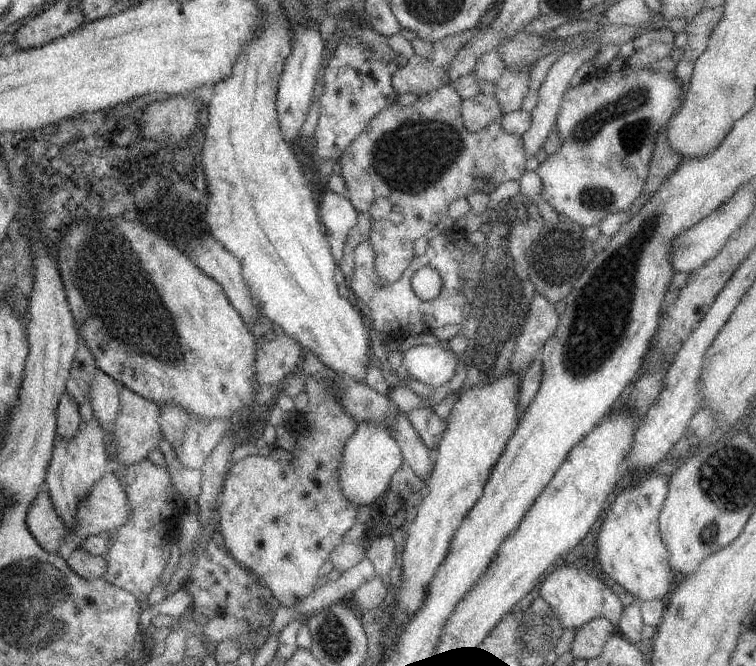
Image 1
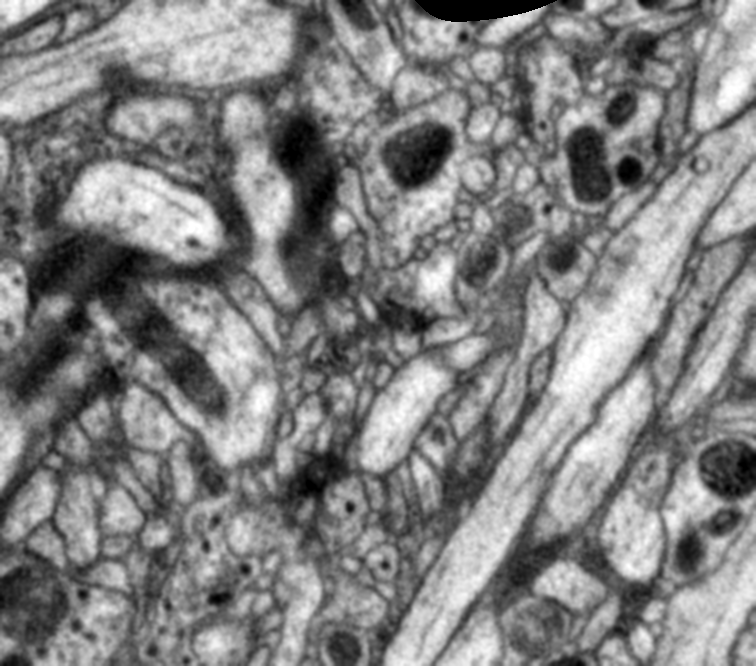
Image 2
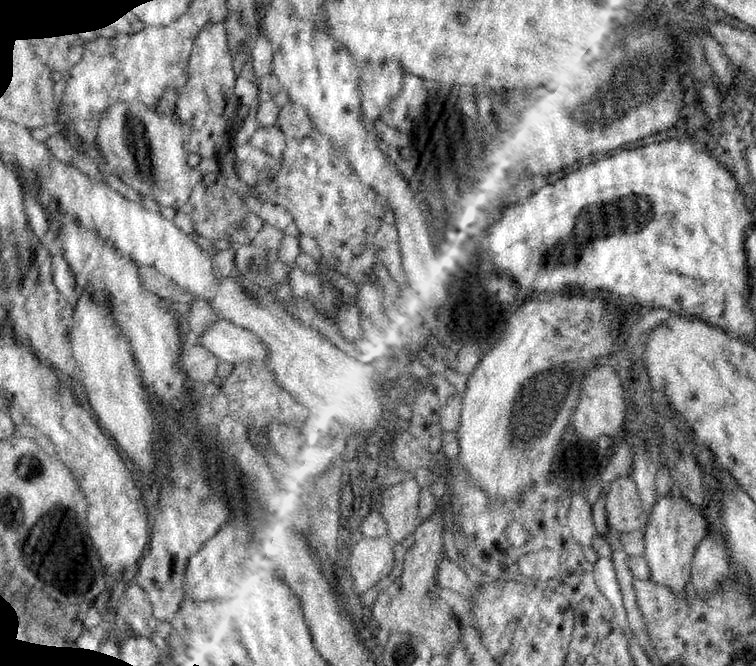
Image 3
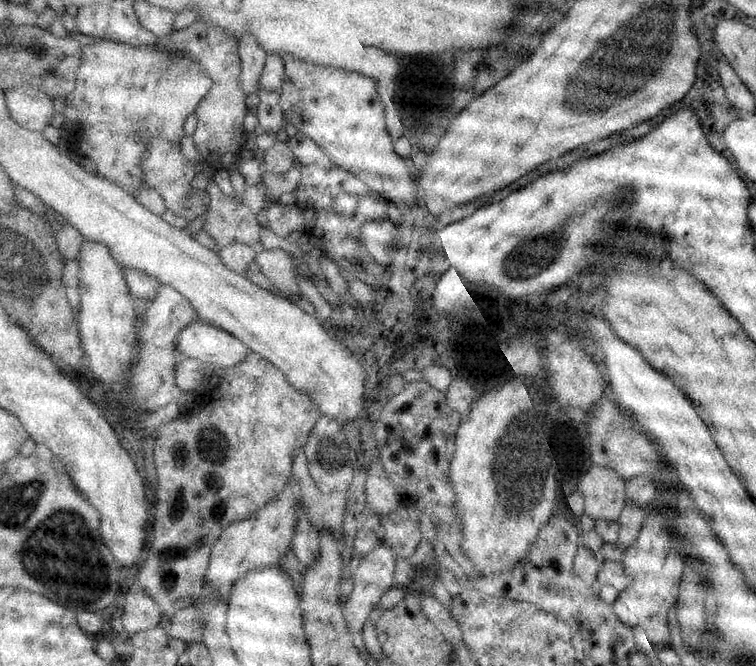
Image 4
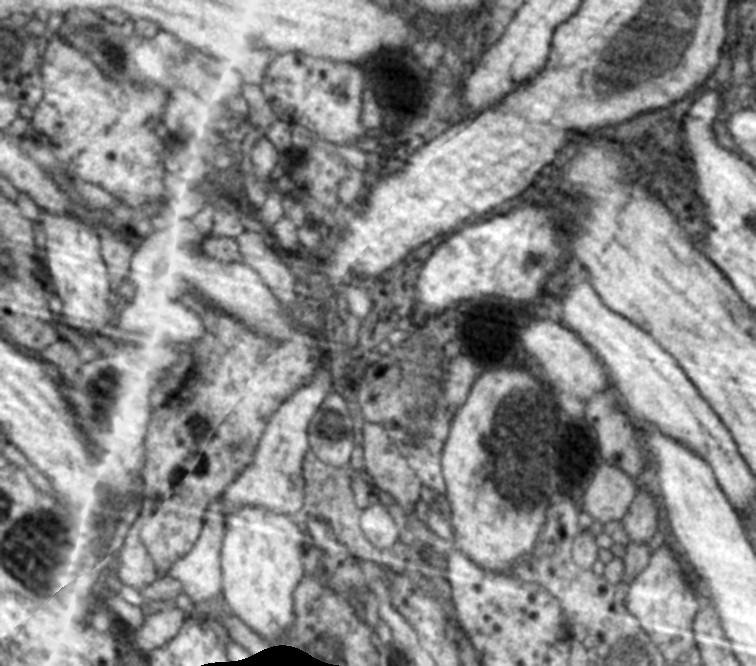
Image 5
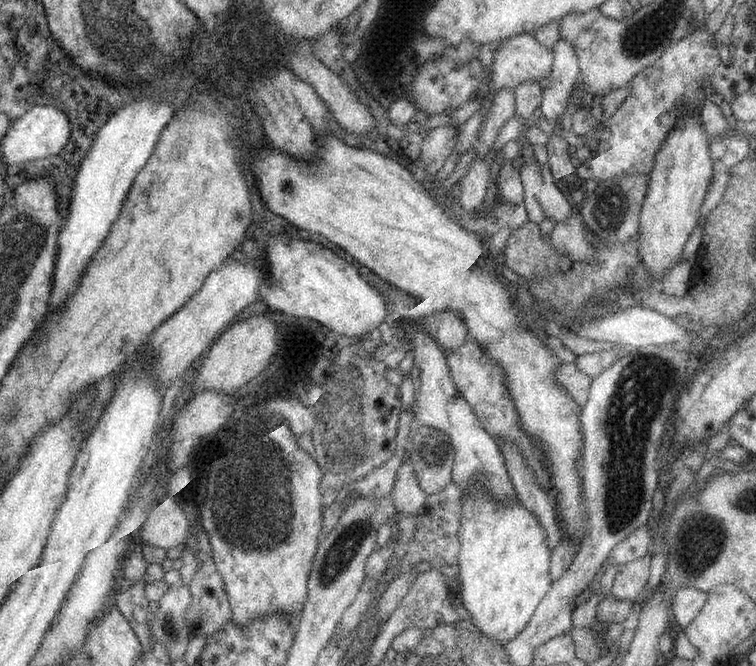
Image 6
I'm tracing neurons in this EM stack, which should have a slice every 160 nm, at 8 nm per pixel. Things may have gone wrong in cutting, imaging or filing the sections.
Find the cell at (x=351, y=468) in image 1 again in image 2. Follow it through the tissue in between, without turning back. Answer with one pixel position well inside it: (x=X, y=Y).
(x=387, y=435)

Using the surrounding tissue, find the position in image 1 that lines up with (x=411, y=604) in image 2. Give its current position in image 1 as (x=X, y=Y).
(x=411, y=604)

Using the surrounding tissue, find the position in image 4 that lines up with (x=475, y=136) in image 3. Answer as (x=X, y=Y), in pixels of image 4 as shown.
(x=470, y=113)

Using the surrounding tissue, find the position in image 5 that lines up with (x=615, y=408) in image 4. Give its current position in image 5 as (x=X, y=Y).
(x=634, y=408)

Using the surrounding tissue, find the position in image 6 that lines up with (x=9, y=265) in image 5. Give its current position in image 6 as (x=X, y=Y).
(x=724, y=256)

